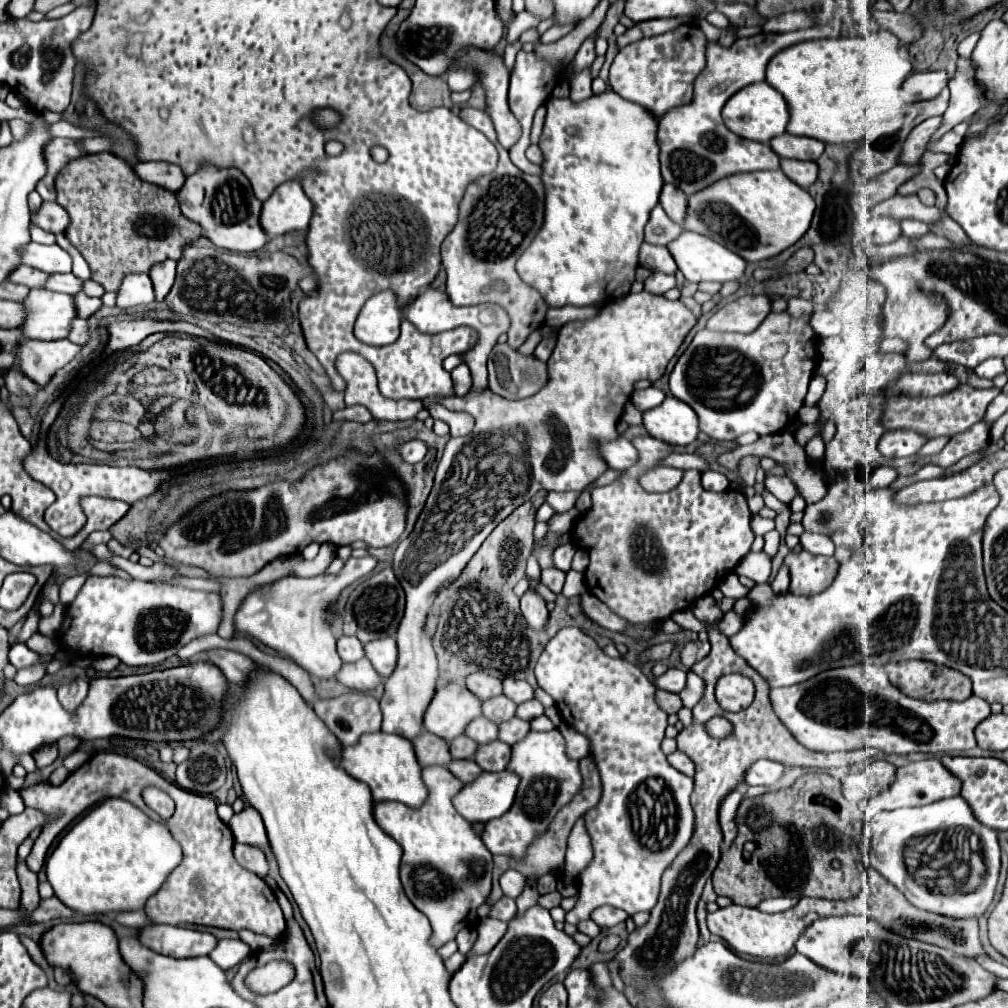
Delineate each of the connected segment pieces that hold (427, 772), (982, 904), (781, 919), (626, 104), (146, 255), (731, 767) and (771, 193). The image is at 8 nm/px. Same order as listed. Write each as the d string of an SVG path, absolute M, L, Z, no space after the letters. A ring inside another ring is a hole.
M440 766L424 768L422 776L424 776L424 784L428 786L428 800L424 802L424 808L414 810L414 808L408 808L406 804L376 802L374 818L378 826L402 846L404 854L402 854L402 864L400 864L400 880L402 880L404 892L410 898L410 902L430 920L432 944L440 948L448 940L456 938L458 930L474 926L474 920L478 922L476 910L488 900L488 894L492 890L492 854L480 840L474 826L468 820L464 820L452 804L452 798L462 790L464 784L460 784L460 780L448 768L440 768Z
M962 796L944 798L918 808L898 808L890 812L880 812L870 820L872 828L872 868L878 870L886 880L900 888L912 904L918 908L940 912L942 916L980 916L992 902L998 872L1000 872L1000 846L998 832L980 824L968 802Z
M800 898L800 902L778 914L764 914L756 908L748 906L726 906L716 910L714 914L708 914L708 928L722 940L730 944L730 948L740 956L760 958L760 960L776 960L784 958L794 950L796 940L802 936L802 932L816 920L834 916L834 900L822 900L822 898Z
M612 90L582 102L550 98L546 108L548 114L538 144L544 154L540 174L546 192L544 224L528 250L518 258L516 268L520 278L536 288L550 308L568 304L598 306L610 300L620 286L634 282L636 276L644 226L664 186L656 144L658 124L644 108L616 96Z
M110 152L88 154L68 164L68 168L64 168L64 172L56 180L56 192L58 202L72 218L72 224L66 230L68 240L90 264L92 280L100 282L108 292L118 292L124 276L128 274L148 274L154 264L164 262L166 258L180 260L184 248L202 236L202 226L182 214L176 192L140 180L132 166Z
M706 594L694 602L692 612L700 622L704 622L708 626L708 634L700 632L698 639L708 641L710 638L710 644L712 644L710 654L692 666L692 672L696 672L706 682L704 698L692 710L694 712L694 724L686 726L676 736L678 750L684 752L688 758L692 758L692 762L696 764L694 794L692 794L696 824L694 824L694 834L692 834L690 844L684 848L684 852L680 852L680 856L676 856L676 860L670 864L670 868L666 868L666 872L662 876L662 888L660 888L658 904L650 910L650 914L640 912L640 914L632 916L634 924L642 926L642 928L636 928L628 936L626 946L620 952L616 952L612 958L618 962L620 978L624 980L624 984L630 984L632 988L636 988L640 992L652 988L660 978L670 974L680 962L690 958L698 948L700 932L698 932L698 924L696 924L696 904L702 896L702 888L704 888L706 880L712 876L712 872L720 860L722 828L718 822L718 812L720 812L724 796L728 796L732 790L740 788L744 784L744 774L748 772L748 768L760 758L792 760L792 766L806 766L806 768L816 768L816 770L818 768L826 770L826 768L836 768L836 766L848 766L848 764L860 762L864 758L862 750L824 754L824 752L812 752L812 750L804 748L802 744L798 744L796 738L792 738L792 734L784 728L780 718L774 714L774 708L770 702L770 688L768 688L766 680L762 676L758 676L758 672L754 672L752 666L734 652L734 648L728 642L728 636L724 636L718 630L718 624L722 620L724 612L718 608L716 600L710 594ZM734 672L748 676L756 684L756 696L754 696L754 702L750 704L750 708L740 710L740 712L724 712L724 710L720 710L720 704L716 702L714 686L722 676L734 674ZM712 716L728 718L734 726L732 736L728 736L724 740L710 738L704 730L704 722Z
M782 170L746 172L718 180L712 188L704 188L704 192L690 196L684 228L710 236L746 262L760 262L796 244L810 228L814 210L816 204L812 196L794 184Z

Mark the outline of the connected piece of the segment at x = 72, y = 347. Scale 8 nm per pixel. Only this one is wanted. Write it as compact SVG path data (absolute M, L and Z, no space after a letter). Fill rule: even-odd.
M28 340L28 344L20 348L20 364L24 364L24 374L28 378L32 378L40 386L46 386L50 378L66 364L70 364L80 352L82 346L70 340Z

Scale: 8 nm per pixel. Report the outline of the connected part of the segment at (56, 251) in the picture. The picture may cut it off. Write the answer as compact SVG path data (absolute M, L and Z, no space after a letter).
M30 242L28 248L24 248L24 264L38 268L48 274L56 272L72 272L72 258L66 250L62 250L58 244L44 246Z

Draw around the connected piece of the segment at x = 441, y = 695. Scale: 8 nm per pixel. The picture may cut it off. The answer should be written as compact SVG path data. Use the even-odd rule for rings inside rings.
M446 684L436 690L436 696L424 714L424 728L450 742L462 736L476 716L482 716L480 698L466 686Z

